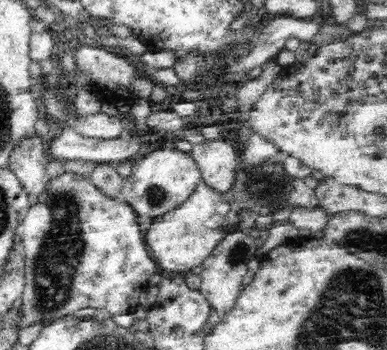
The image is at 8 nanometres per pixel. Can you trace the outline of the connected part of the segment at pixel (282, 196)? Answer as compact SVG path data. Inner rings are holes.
M243 148L238 152L236 160L237 172L233 186L229 190L221 192L208 186L203 180L197 184L197 188L177 208L152 219L150 228L145 234L145 244L151 256L157 261L159 271L163 274L185 274L195 266L201 266L206 258L211 256L215 246L230 232L233 232L241 222L241 214L246 212L257 212L259 216L271 216L285 208L315 208L319 201L313 187L309 187L306 179L290 176L285 169L287 154L268 158L266 161L246 167L243 162Z

